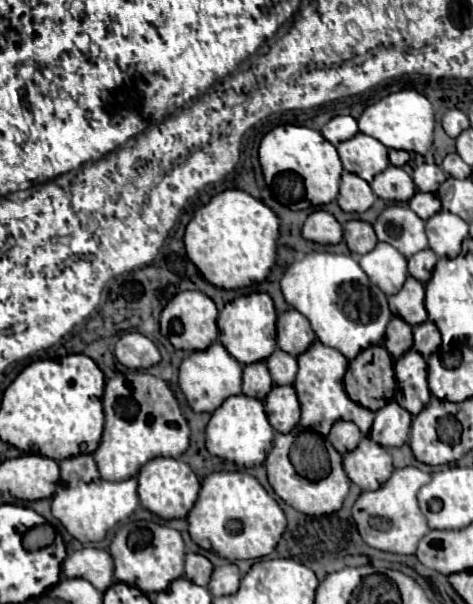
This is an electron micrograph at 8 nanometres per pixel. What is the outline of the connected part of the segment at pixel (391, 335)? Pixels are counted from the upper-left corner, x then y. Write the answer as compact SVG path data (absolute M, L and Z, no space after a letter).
M392 318L386 328L384 346L392 358L402 356L412 348L412 328L402 318Z

